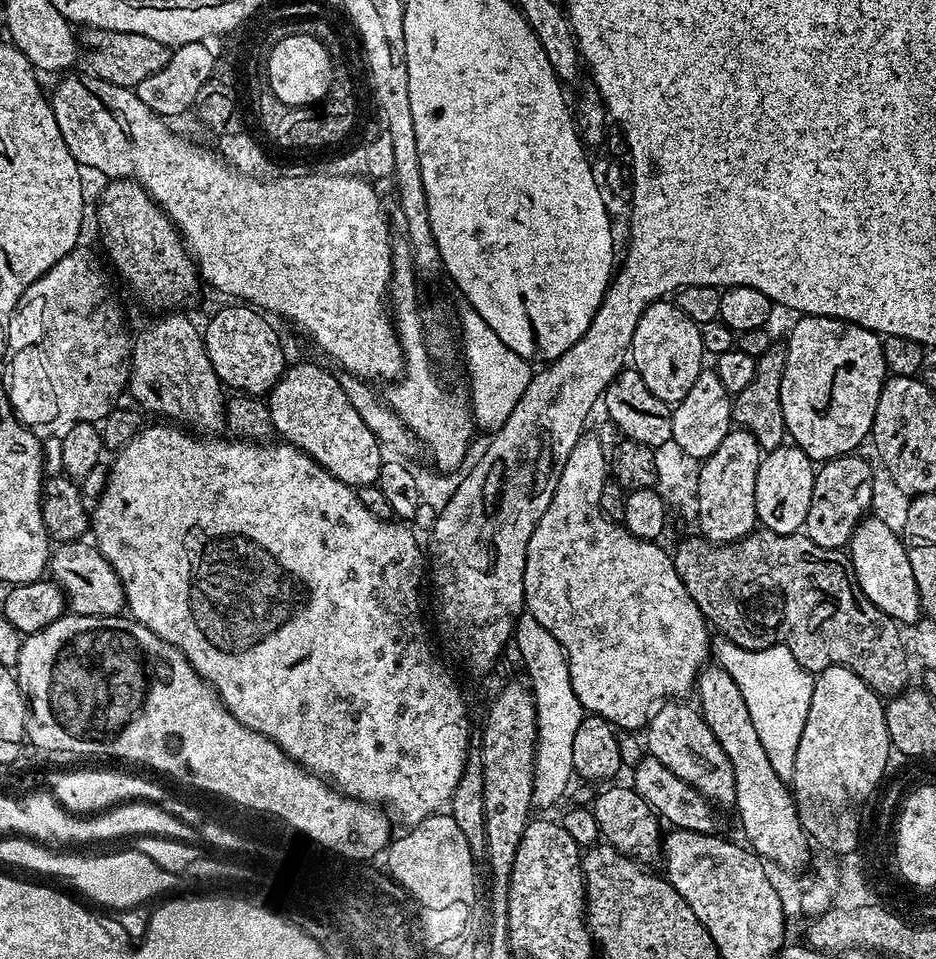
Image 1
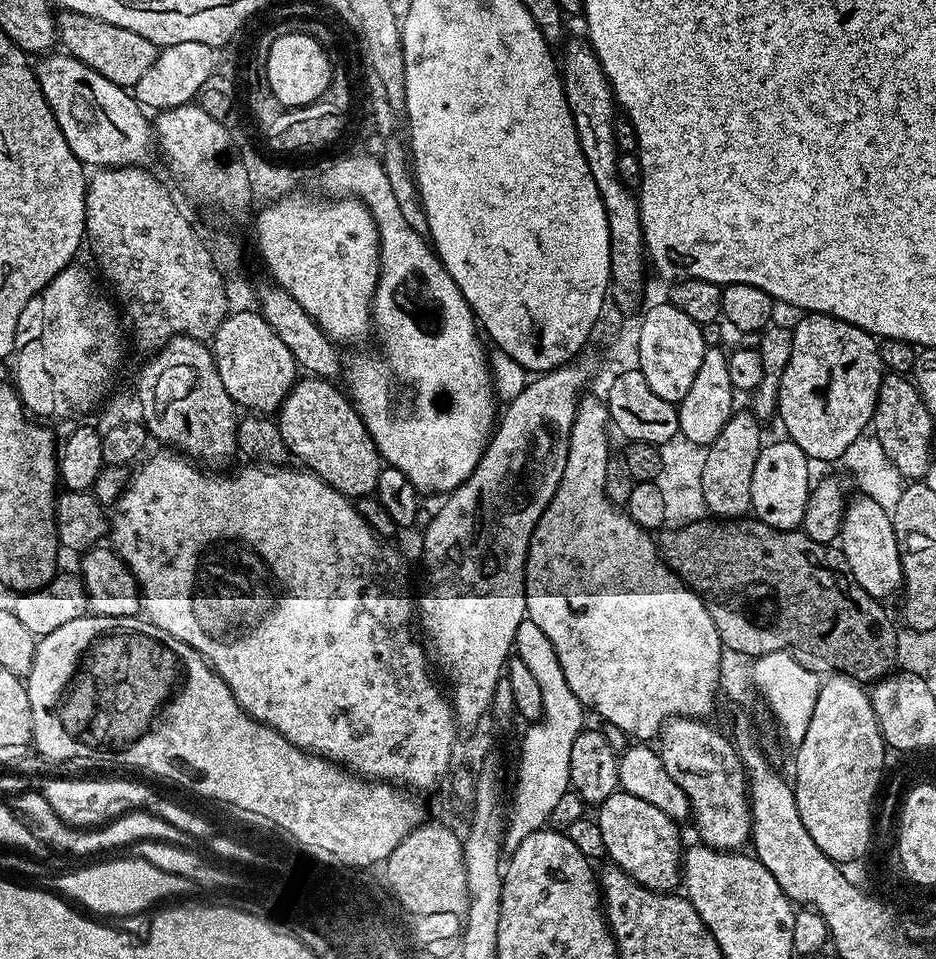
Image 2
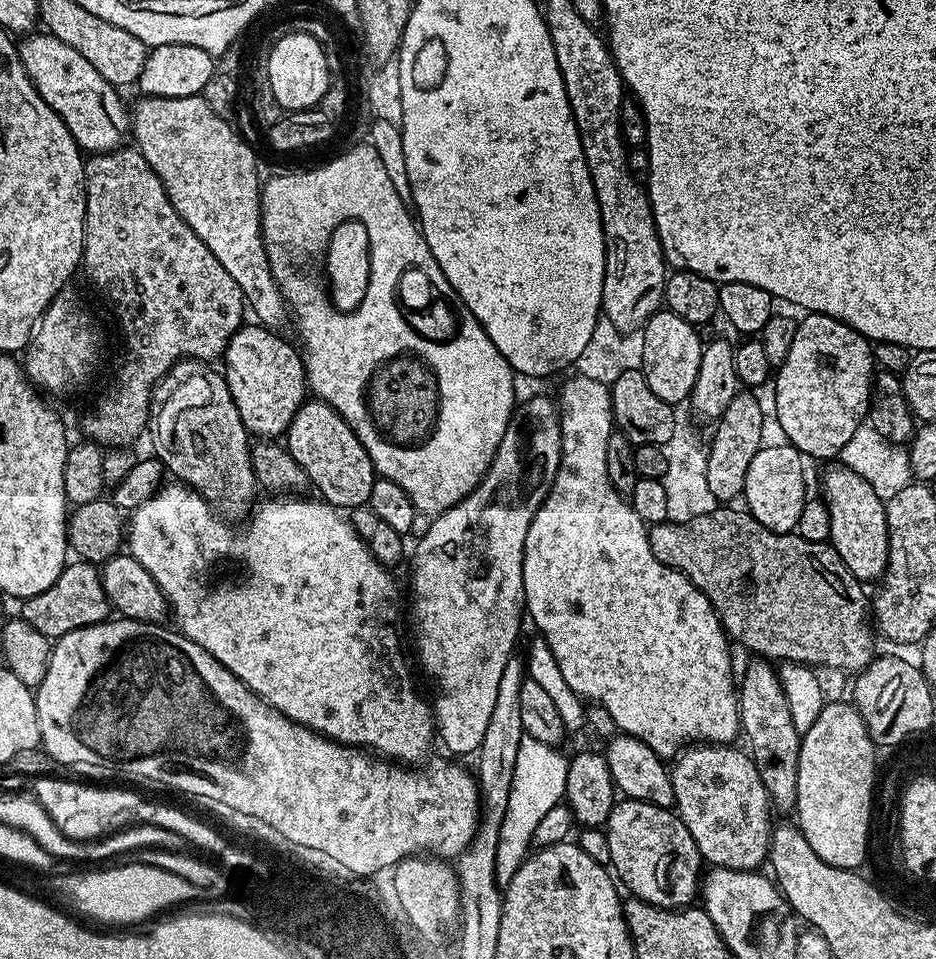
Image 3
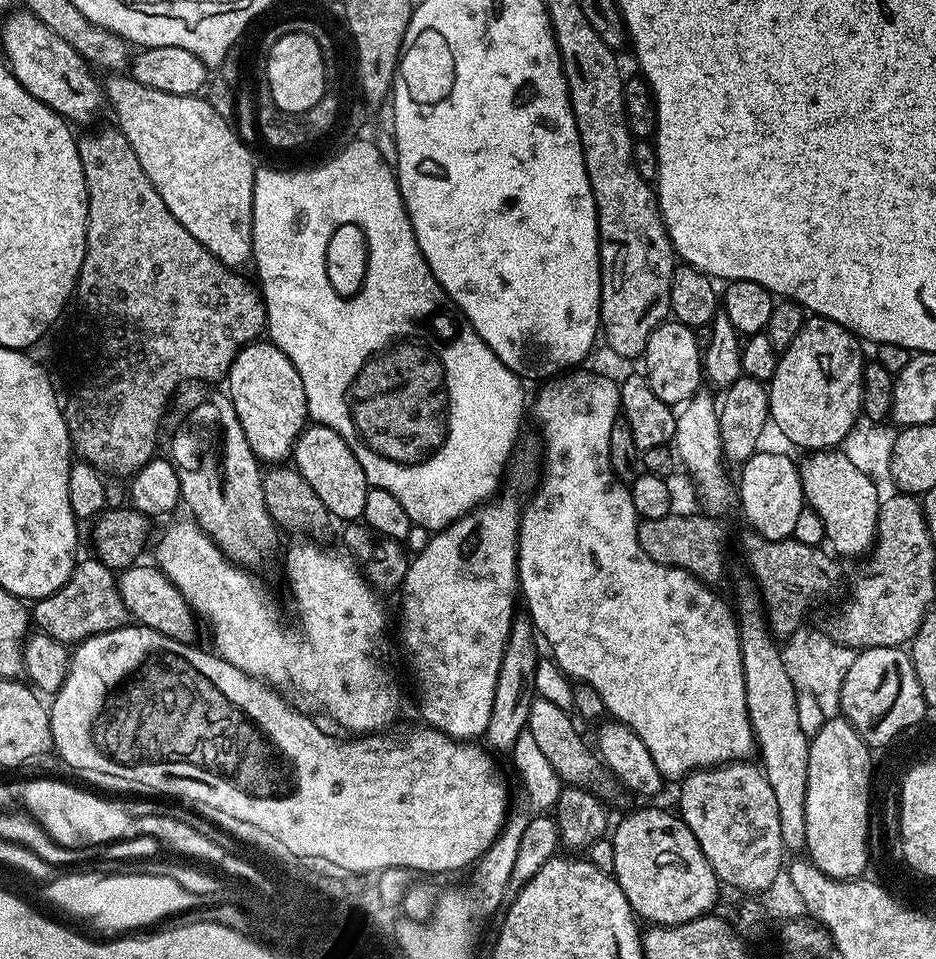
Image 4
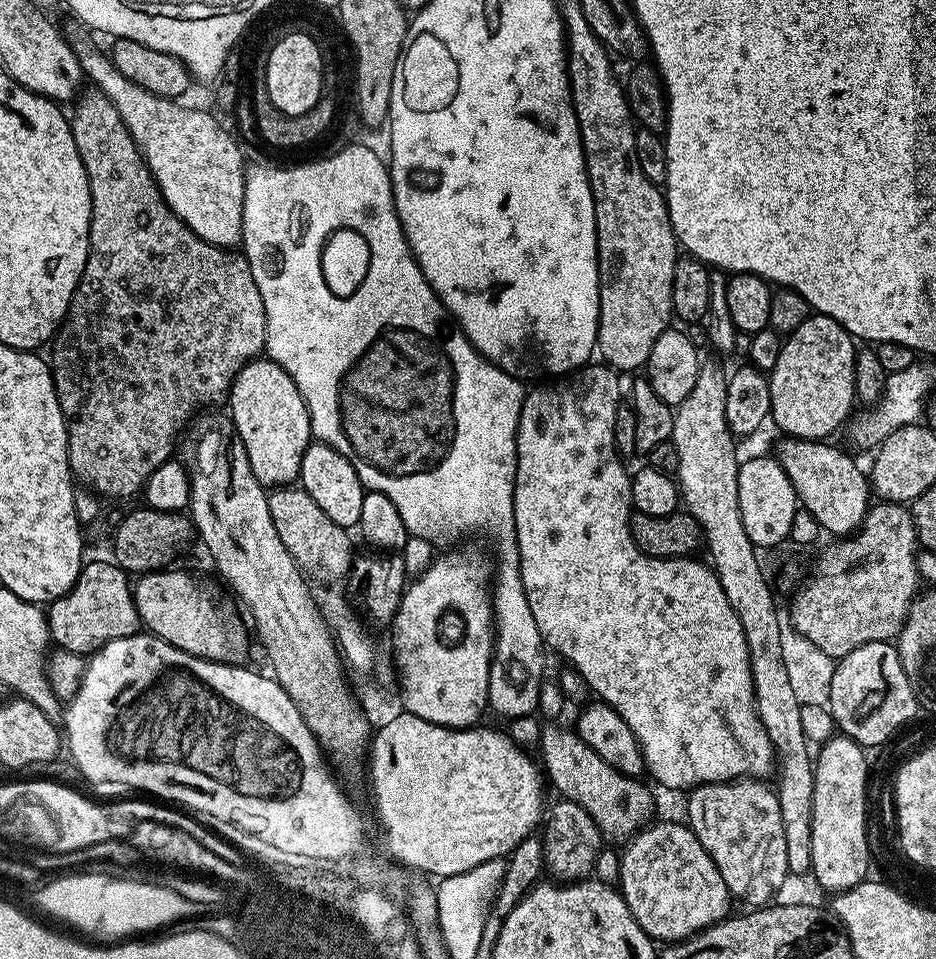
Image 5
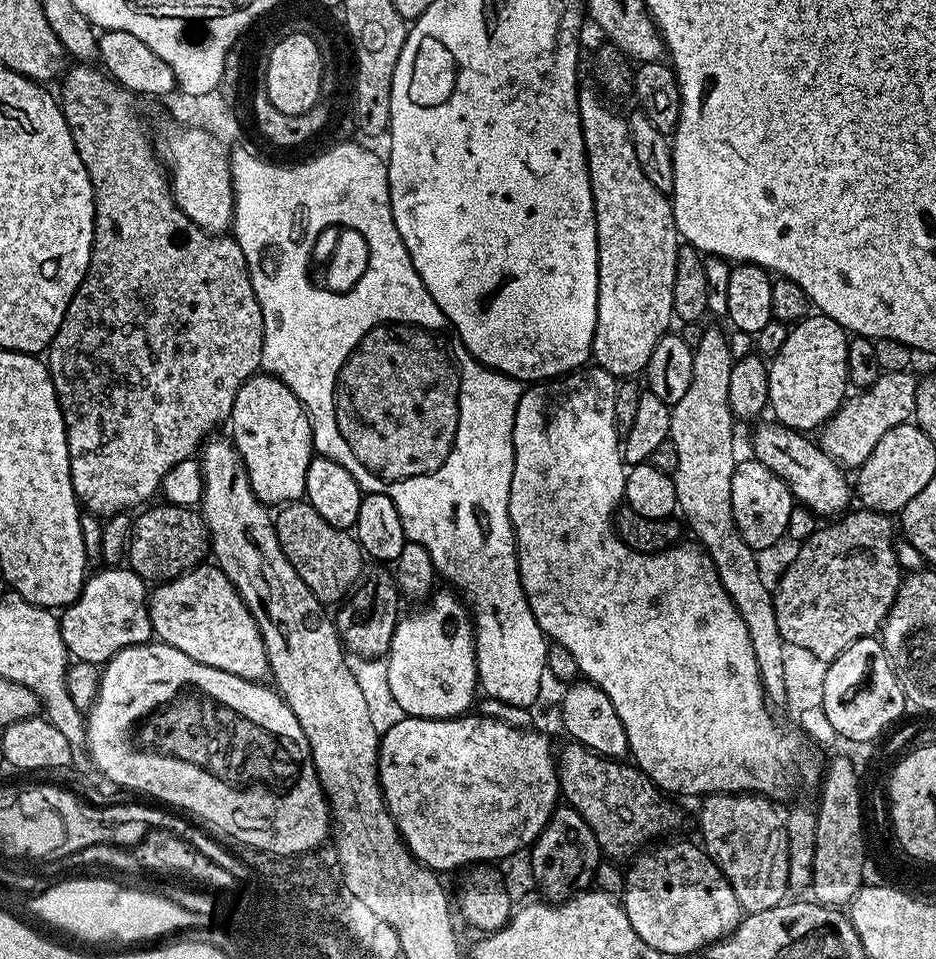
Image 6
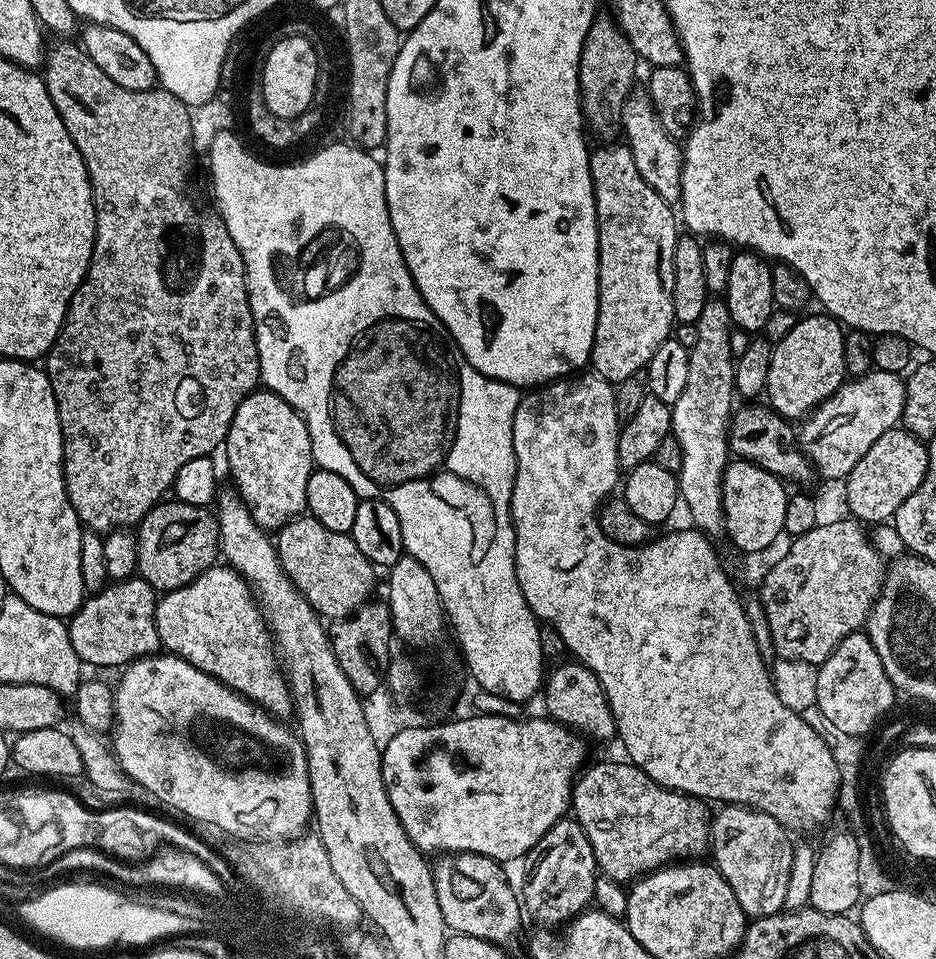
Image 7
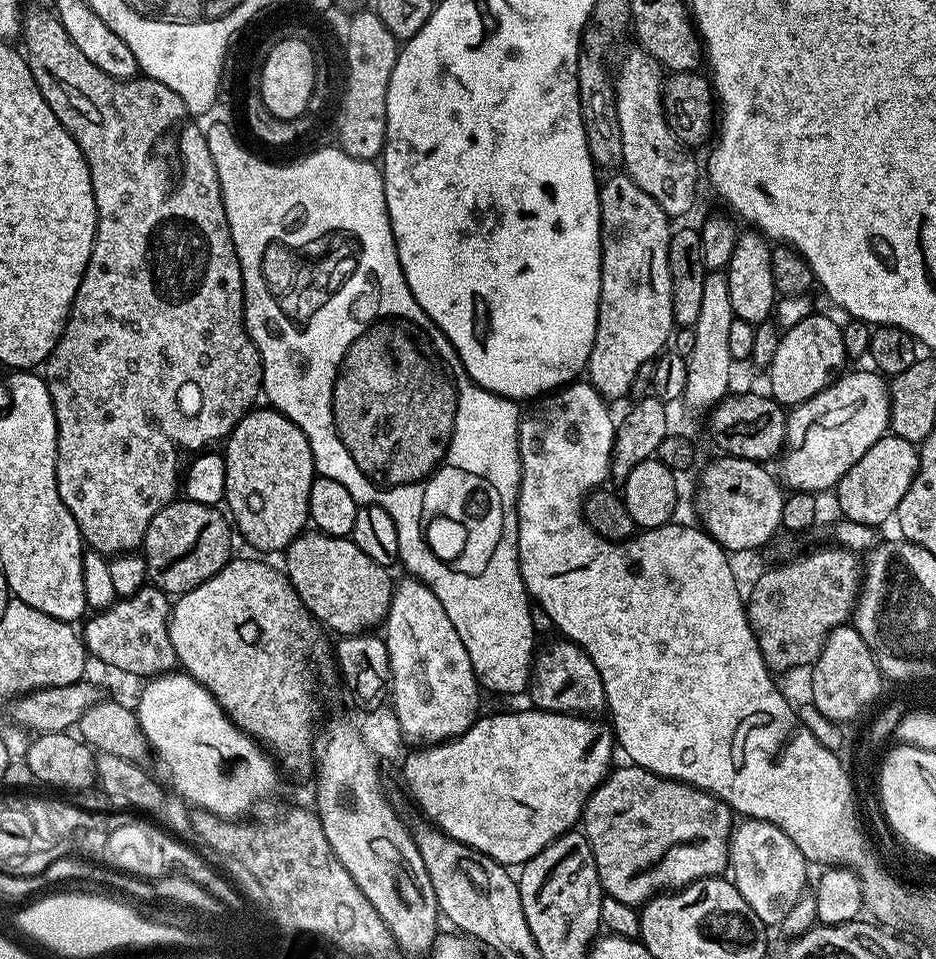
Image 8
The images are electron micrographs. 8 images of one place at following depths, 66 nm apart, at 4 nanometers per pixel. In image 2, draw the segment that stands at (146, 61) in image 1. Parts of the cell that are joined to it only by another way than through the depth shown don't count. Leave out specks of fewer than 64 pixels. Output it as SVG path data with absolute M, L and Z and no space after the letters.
M61 9L55 17L57 39L59 45L64 46L63 51L90 66L90 70L98 70L102 78L110 78L110 82L119 88L135 89L138 78L142 78L142 74L154 66L158 46L150 42L150 38L142 38L142 34L126 30L126 26L114 26L110 22L102 22L93 16L68 9Z

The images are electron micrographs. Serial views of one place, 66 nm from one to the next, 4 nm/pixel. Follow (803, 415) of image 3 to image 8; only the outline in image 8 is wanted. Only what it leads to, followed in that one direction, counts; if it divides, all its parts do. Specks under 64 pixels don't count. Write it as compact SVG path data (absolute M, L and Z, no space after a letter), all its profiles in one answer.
M819 314L802 318L798 326L783 329L778 350L774 350L774 358L766 369L773 390L772 399L781 406L804 404L823 388L836 383L846 368L840 330L839 323L835 324L830 317Z

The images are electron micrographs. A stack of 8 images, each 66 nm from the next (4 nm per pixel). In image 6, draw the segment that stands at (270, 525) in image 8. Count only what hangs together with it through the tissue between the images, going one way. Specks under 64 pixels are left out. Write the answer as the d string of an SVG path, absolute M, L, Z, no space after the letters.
M257 374L241 384L230 417L230 439L248 471L250 486L265 506L283 506L304 496L306 470L314 459L308 411L277 376Z

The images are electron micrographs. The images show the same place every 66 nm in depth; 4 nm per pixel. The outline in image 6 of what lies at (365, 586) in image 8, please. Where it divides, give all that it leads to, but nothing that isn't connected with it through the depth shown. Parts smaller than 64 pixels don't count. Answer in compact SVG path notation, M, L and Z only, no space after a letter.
M307 502L285 504L277 512L280 513L275 513L274 523L278 542L290 566L298 570L298 578L310 586L320 601L343 601L353 585L361 579L360 567L366 563L355 535L351 531L330 526L330 522L326 522L326 518L322 518L322 514L318 514L318 510Z

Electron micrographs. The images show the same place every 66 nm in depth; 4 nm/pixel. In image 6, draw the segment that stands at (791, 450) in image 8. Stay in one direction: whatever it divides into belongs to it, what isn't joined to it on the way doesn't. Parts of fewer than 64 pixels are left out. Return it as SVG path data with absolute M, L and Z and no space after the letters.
M911 371L883 373L878 382L874 382L874 386L863 389L857 395L860 396L857 400L845 399L840 409L819 429L820 449L845 469L859 469L860 464L866 462L866 458L870 458L870 450L878 446L878 438L882 438L886 430L899 424L907 424L913 419L918 380L912 375Z

